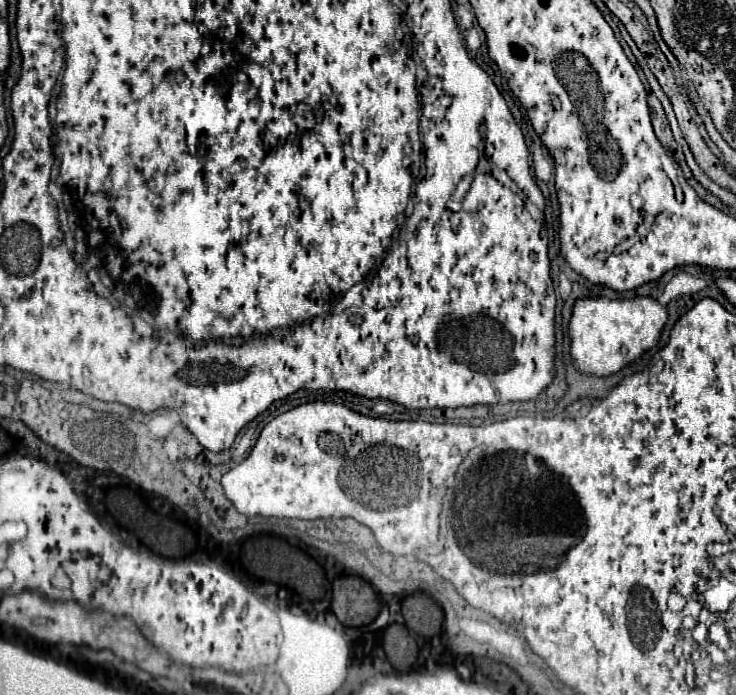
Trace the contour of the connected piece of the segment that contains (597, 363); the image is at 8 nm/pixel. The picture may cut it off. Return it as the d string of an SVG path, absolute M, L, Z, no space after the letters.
M582 298L574 304L570 320L572 338L572 360L584 374L612 376L642 358L644 352L654 348L668 322L668 310L658 300L632 298L632 300L610 300L610 298Z

